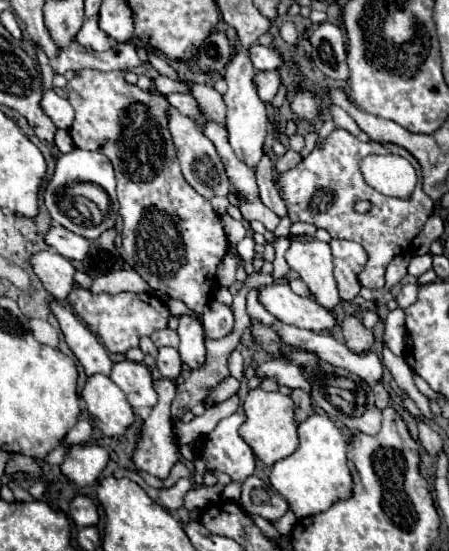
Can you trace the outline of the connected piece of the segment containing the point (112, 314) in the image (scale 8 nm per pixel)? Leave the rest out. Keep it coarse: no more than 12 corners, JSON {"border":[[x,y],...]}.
{"border":[[91,294],[67,302],[115,354],[167,328],[153,294]]}

